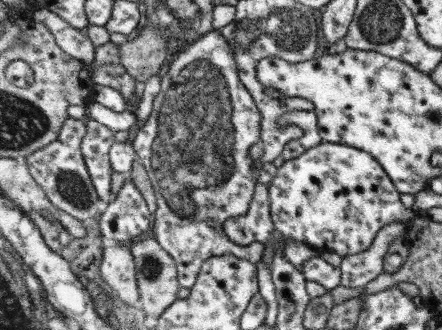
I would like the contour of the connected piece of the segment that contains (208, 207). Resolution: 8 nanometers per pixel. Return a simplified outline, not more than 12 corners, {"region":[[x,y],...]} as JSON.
{"region":[[217,30],[169,65],[132,146],[193,287],[253,199],[261,114]]}

